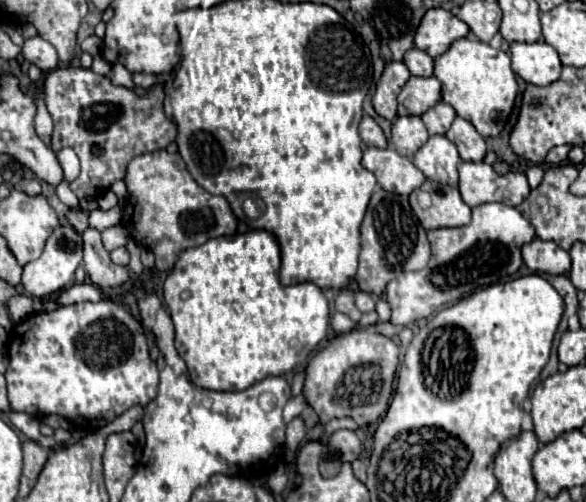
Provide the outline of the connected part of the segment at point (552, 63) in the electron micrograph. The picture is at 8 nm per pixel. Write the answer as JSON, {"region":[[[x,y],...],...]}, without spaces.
{"region":[[[544,41],[536,43],[512,43],[512,69],[526,83],[534,85],[550,85],[560,79],[562,63],[552,45]]]}

